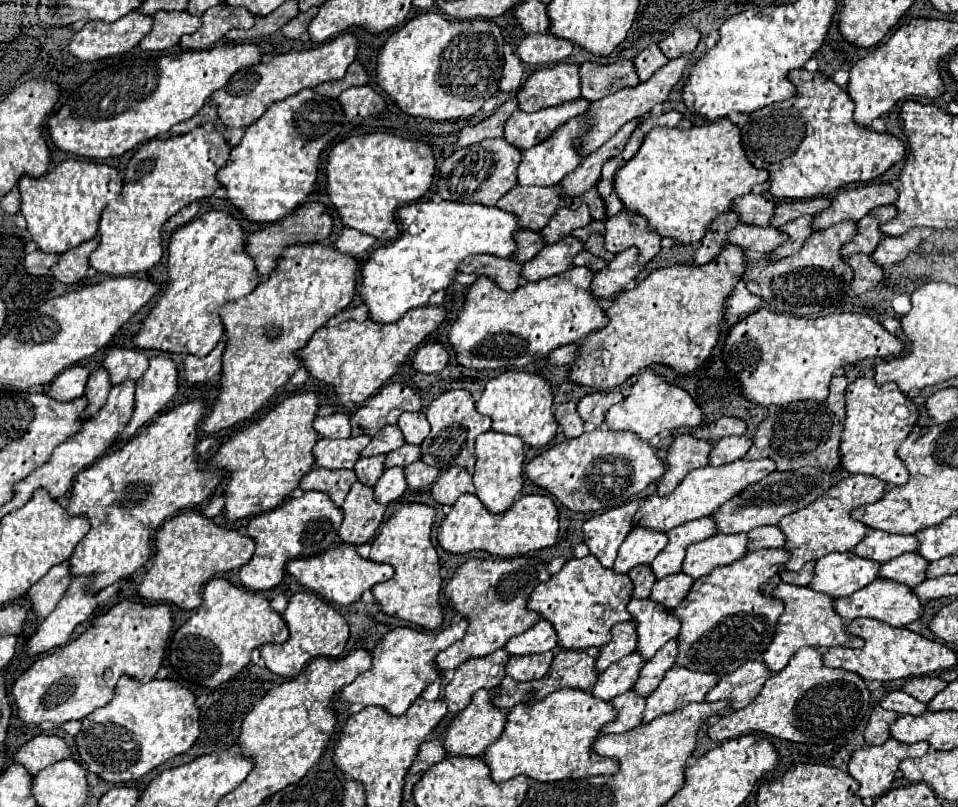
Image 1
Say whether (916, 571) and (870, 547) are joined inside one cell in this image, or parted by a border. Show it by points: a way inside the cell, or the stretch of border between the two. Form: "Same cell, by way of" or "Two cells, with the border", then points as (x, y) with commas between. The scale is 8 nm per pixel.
Two cells, with the border (883, 564), (890, 561), (890, 559), (895, 559), (896, 557), (899, 557), (900, 555), (909, 552), (917, 552)

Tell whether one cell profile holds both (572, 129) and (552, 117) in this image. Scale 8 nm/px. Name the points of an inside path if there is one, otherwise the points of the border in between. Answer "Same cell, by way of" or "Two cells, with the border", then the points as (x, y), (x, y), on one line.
Two cells, with the border (523, 152), (547, 139), (558, 127), (566, 123), (568, 119), (581, 115), (583, 112), (586, 113)

